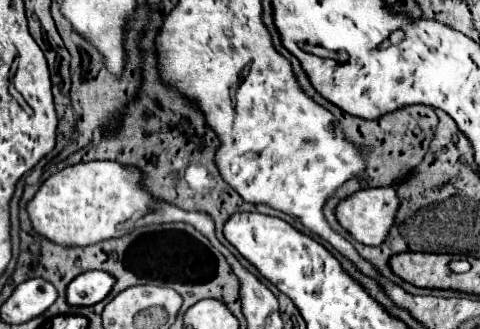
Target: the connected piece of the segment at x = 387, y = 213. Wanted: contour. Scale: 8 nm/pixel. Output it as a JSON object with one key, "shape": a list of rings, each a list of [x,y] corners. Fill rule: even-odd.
{"shape":[[[392,186],[388,188],[368,188],[352,194],[336,208],[336,218],[342,224],[344,230],[348,230],[354,240],[366,244],[366,246],[380,246],[388,238],[388,228],[396,224],[396,210],[400,208],[398,194]]]}

